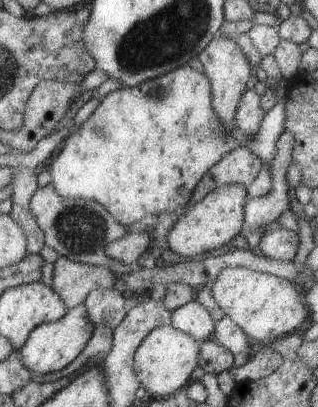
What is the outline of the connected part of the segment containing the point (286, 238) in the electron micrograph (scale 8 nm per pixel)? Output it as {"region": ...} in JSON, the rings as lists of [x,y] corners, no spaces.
{"region":[[[288,229],[264,232],[258,248],[265,257],[276,261],[293,261],[298,249],[299,238],[296,232]]]}

